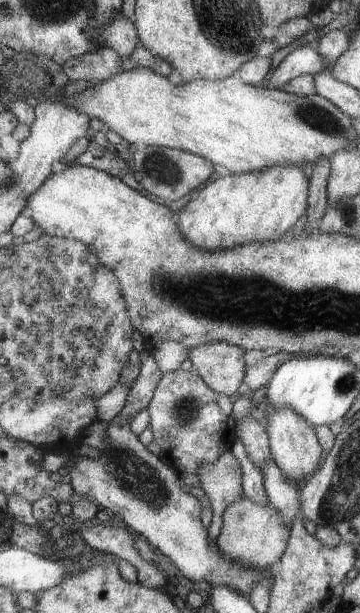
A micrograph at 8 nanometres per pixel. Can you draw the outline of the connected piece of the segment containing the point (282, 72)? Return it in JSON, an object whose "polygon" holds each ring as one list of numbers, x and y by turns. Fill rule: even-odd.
{"polygon":[[309,45,297,47,289,53,272,72,269,78,271,89,281,90,282,87,294,77,301,74,319,73,319,71,327,71,324,69,321,58,317,52]]}

